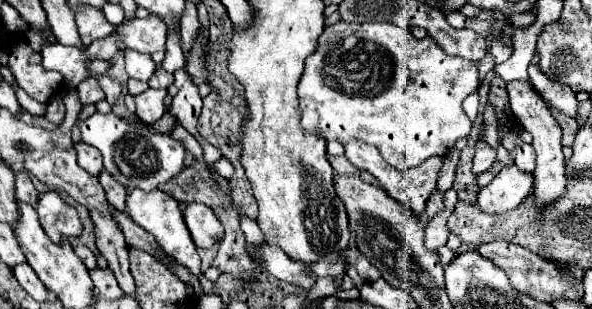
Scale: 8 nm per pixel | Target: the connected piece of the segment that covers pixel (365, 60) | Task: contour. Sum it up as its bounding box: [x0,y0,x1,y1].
[299,22,479,170]

